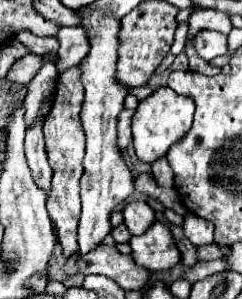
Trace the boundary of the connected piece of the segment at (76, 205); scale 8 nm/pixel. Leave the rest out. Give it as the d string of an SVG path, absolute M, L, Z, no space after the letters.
M73 66L71 70L67 70L67 74L59 76L51 112L47 114L43 122L45 148L47 148L51 168L53 168L53 190L51 190L51 196L47 198L47 212L53 224L57 226L57 240L67 258L79 250L77 246L77 224L79 224L79 214L81 214L79 178L83 174L82 161L86 146L85 134L79 122L81 104L83 104L83 84L79 82L79 66Z

